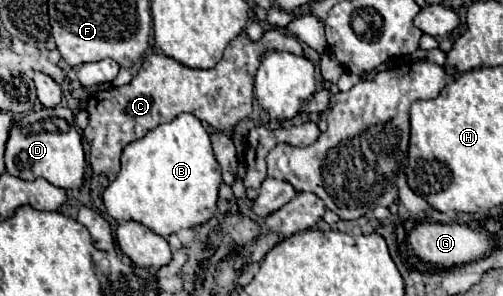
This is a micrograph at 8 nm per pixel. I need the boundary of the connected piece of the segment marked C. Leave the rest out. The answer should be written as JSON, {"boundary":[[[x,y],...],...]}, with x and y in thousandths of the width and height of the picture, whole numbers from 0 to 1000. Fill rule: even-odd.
{"boundary":[[[533,98],[513,145],[493,139],[489,111],[477,111],[453,145],[445,193],[429,213],[429,226],[410,240],[366,226],[322,179],[294,179],[274,253],[254,287],[187,314],[171,348],[179,416],[163,456],[179,490],[183,578],[191,591],[235,584],[235,544],[247,490],[286,463],[310,422],[342,409],[354,382],[382,382],[429,443],[457,443],[501,375],[501,267],[525,172],[577,172],[584,186],[600,186],[600,145],[561,98]]]}

